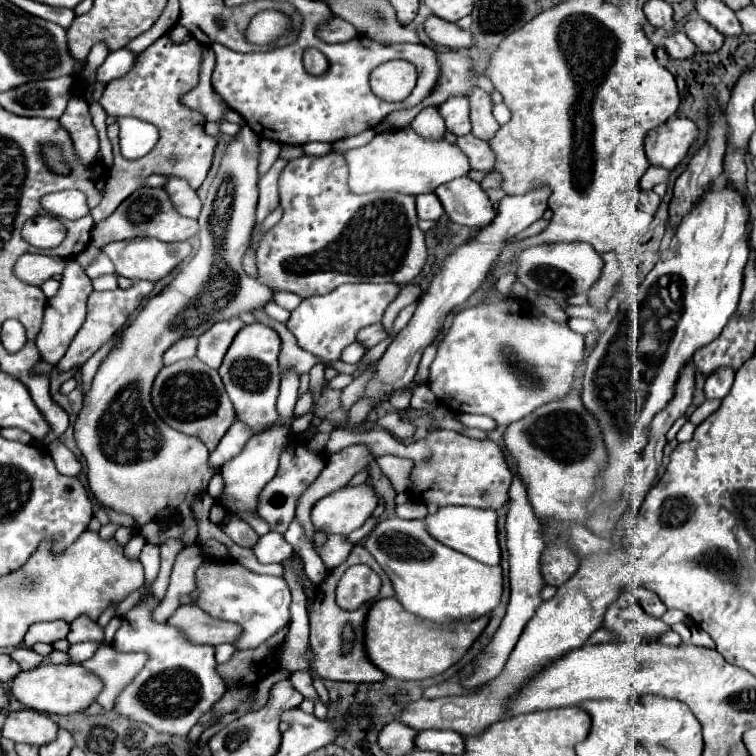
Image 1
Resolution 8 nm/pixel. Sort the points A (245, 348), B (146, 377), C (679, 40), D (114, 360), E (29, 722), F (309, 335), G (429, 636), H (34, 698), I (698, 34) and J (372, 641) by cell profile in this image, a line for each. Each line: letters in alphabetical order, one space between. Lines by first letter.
A
B D
C
E
F
G J
H
I

